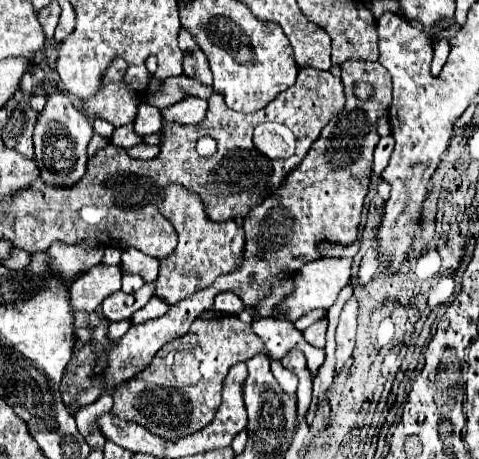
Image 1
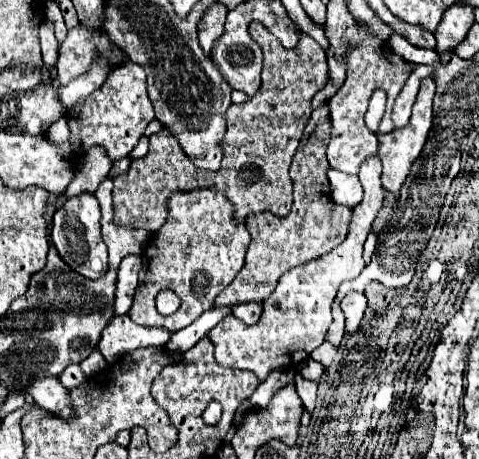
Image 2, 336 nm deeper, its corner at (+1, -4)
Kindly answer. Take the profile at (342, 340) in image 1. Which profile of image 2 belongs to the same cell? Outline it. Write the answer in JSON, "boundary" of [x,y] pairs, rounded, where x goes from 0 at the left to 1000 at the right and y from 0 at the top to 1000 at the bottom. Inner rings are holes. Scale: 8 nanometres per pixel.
{"boundary":[[[724,638],[712,656],[712,673],[720,682],[720,717],[724,725],[741,725],[754,695],[758,695],[758,682],[762,682],[762,669],[766,669],[766,651],[758,638]]]}

